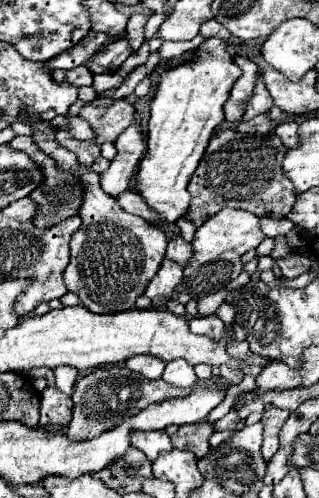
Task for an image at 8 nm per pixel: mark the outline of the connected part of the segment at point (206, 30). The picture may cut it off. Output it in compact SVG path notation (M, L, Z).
M213 18L209 20L209 22L203 22L201 24L201 32L199 32L203 38L209 38L209 36L219 36L219 38L229 38L231 34L229 34L229 30L225 30L219 22L215 22Z

